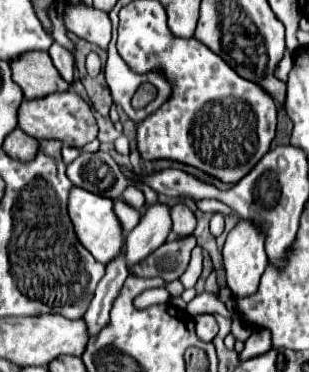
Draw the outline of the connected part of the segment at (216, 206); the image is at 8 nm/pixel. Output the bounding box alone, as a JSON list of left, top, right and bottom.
[194,199,232,215]

